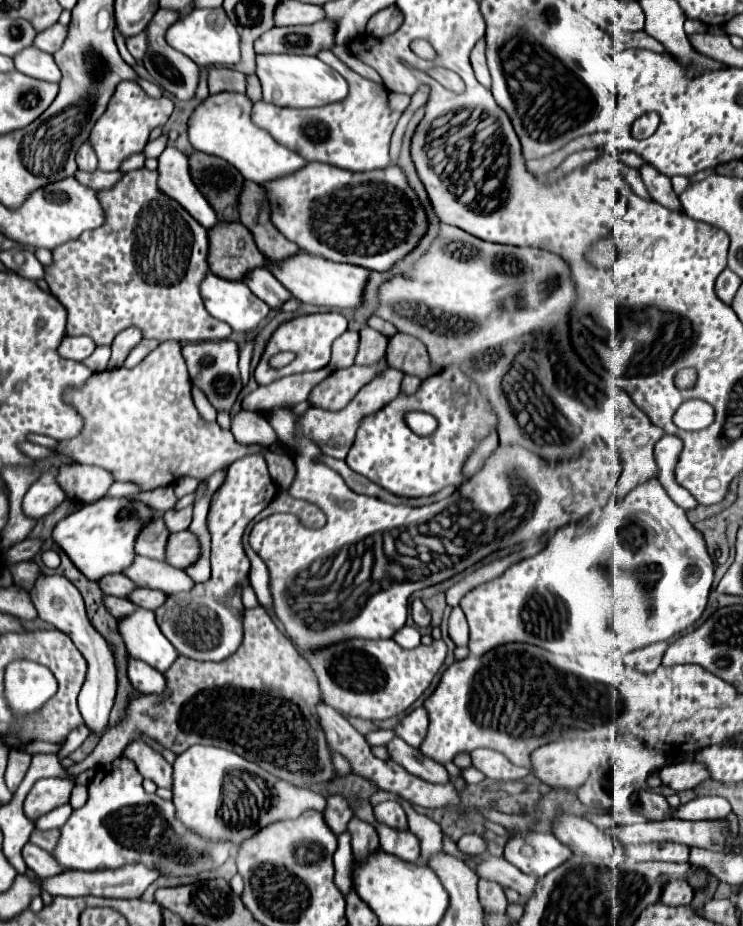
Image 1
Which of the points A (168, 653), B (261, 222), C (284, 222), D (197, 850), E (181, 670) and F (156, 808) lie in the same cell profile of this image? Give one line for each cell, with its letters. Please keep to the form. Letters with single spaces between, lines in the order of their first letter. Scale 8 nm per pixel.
A
B
C
D F
E

